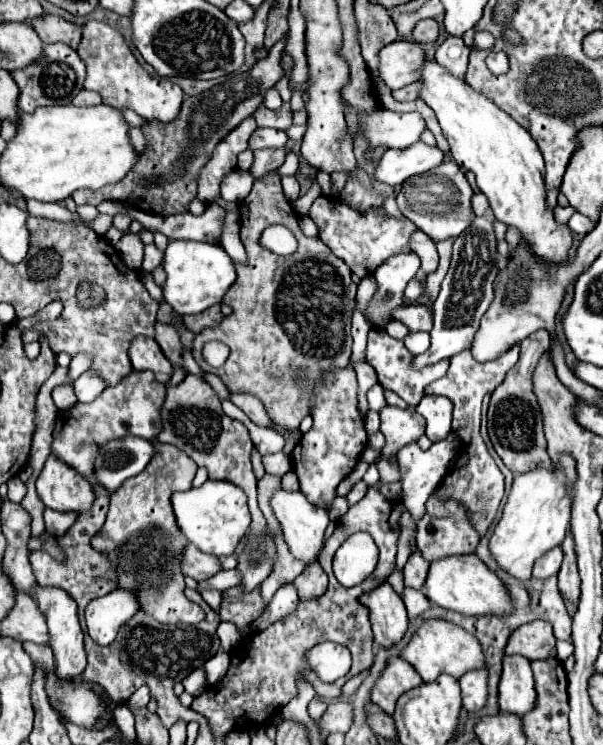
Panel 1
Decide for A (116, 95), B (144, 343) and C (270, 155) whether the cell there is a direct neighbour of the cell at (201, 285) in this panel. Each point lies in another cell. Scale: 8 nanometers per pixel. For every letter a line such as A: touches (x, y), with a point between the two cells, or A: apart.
A: apart
B: apart
C: apart

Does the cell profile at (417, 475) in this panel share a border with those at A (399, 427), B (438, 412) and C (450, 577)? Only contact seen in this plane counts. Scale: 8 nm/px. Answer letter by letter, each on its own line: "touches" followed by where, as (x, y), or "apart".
A: touches (404, 446)
B: touches (444, 438)
C: apart

